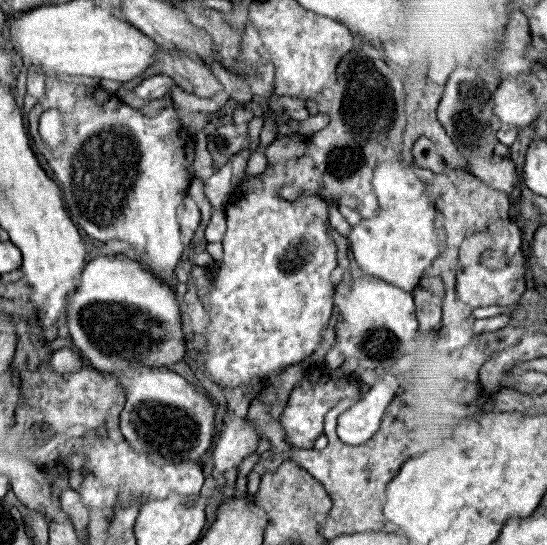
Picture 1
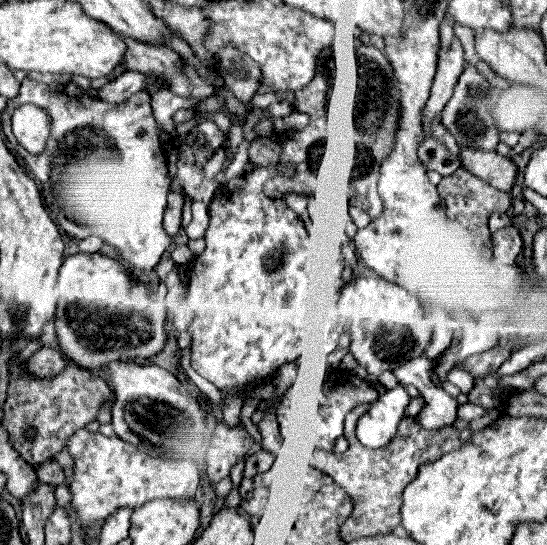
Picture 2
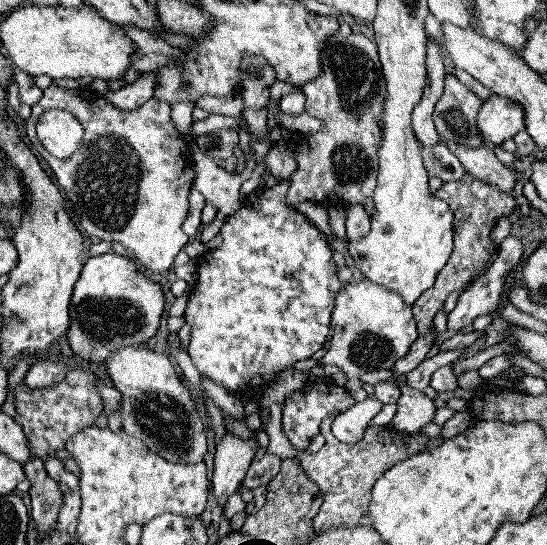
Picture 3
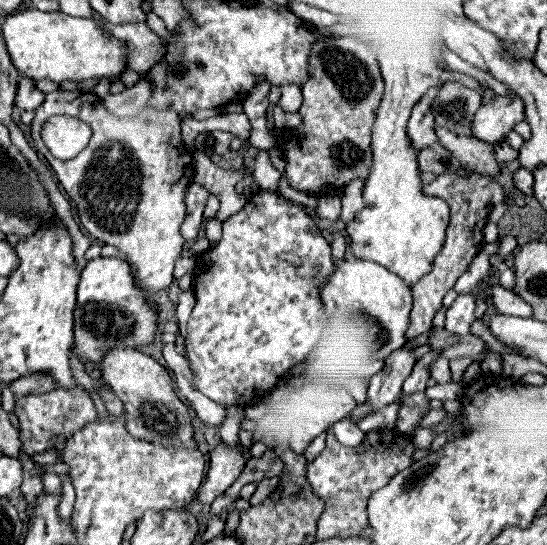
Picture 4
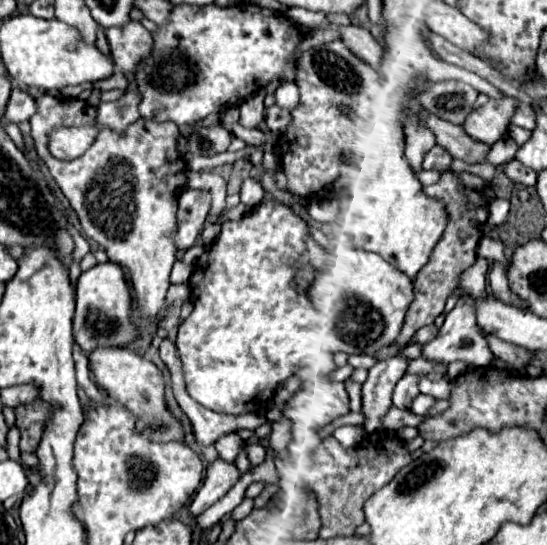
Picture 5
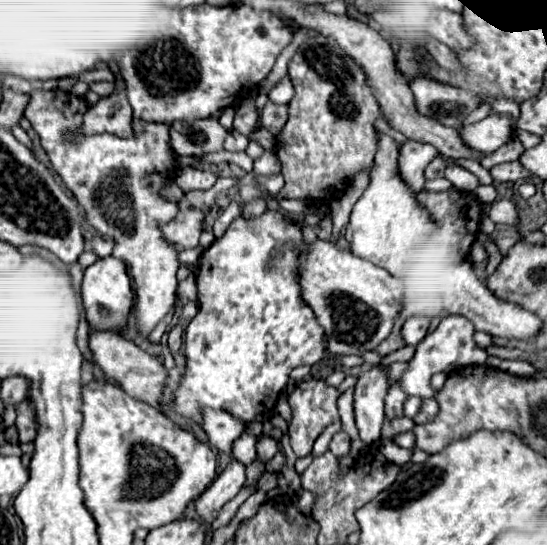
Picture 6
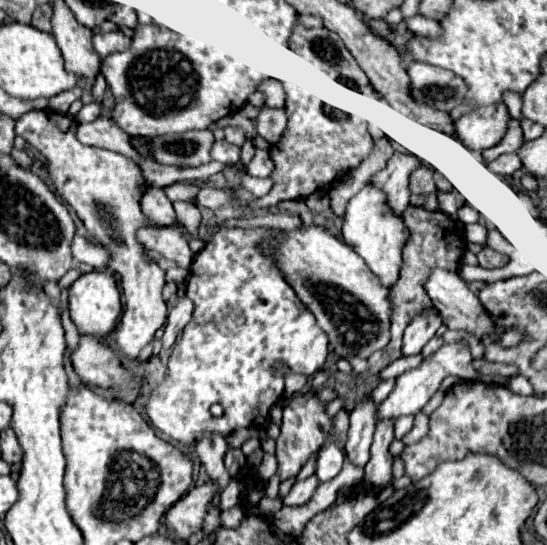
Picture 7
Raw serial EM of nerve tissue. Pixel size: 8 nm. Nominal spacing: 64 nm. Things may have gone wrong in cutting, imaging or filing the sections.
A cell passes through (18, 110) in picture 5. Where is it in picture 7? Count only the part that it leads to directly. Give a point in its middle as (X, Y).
(1, 137)

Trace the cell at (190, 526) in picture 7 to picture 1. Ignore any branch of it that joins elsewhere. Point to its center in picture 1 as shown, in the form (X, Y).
(239, 439)

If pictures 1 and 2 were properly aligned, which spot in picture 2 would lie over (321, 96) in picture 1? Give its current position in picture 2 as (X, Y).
(306, 94)

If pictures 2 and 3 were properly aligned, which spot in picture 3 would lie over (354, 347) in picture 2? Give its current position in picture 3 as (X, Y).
(337, 354)

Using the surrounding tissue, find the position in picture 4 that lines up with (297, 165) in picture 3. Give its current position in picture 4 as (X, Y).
(294, 160)

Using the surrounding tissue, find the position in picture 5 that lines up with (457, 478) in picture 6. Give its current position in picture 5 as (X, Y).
(457, 472)

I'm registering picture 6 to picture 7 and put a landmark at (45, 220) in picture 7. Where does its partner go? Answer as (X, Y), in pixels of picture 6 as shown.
(53, 208)

